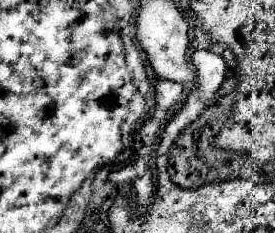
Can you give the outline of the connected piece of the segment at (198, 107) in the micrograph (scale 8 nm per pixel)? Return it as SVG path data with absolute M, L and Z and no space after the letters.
M195 50L191 54L191 62L195 64L197 86L189 92L183 108L175 114L173 120L195 120L225 78L225 62L219 54L213 54L209 50Z

